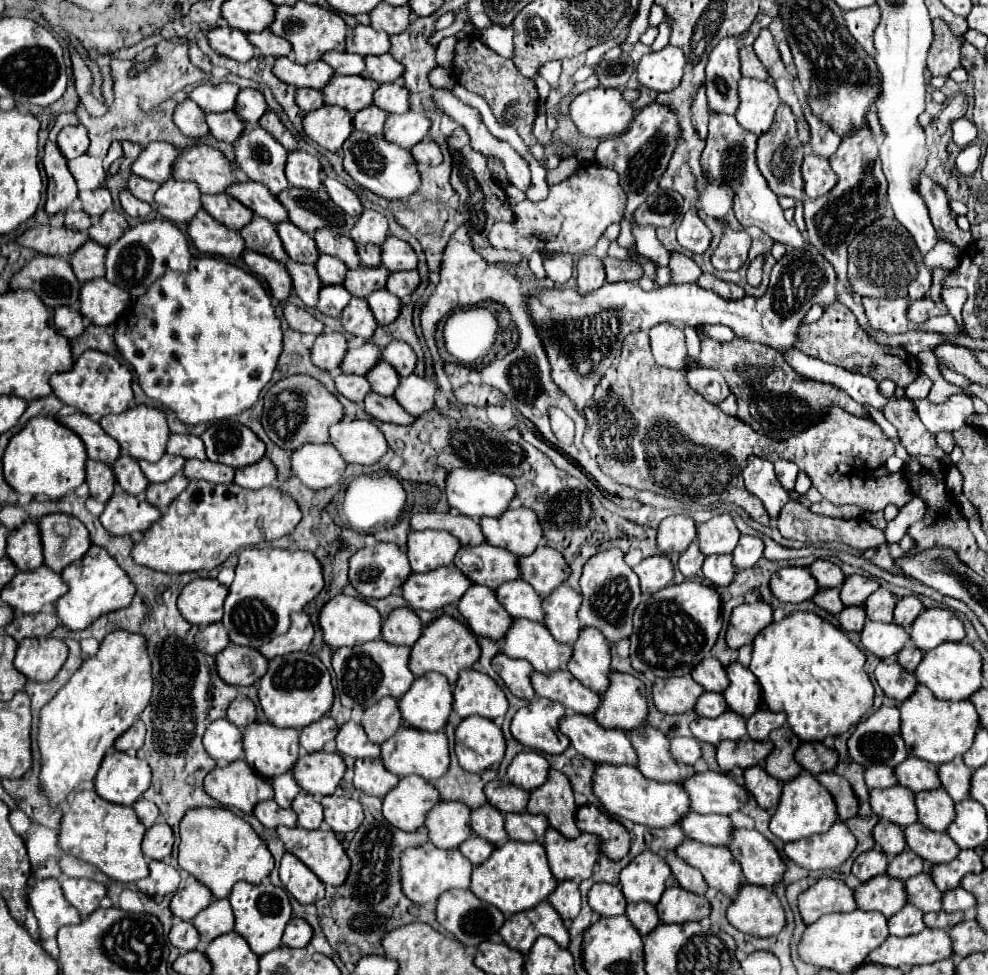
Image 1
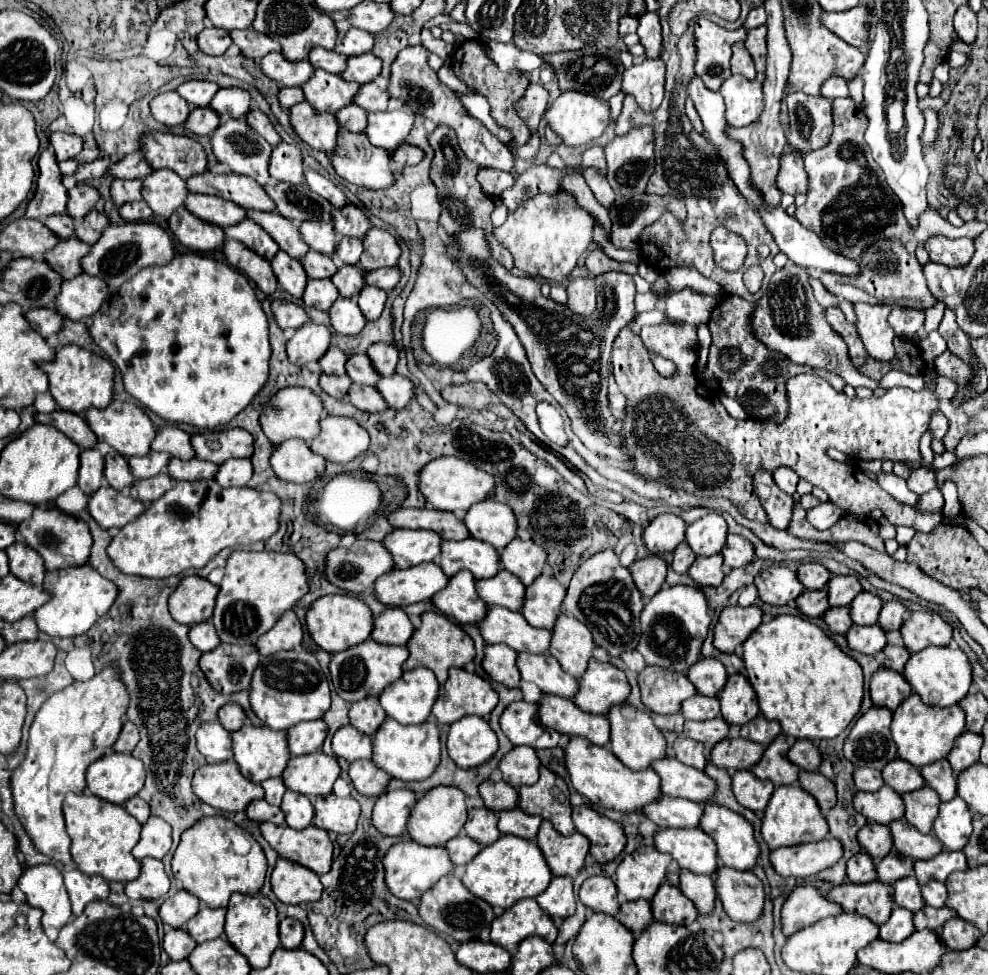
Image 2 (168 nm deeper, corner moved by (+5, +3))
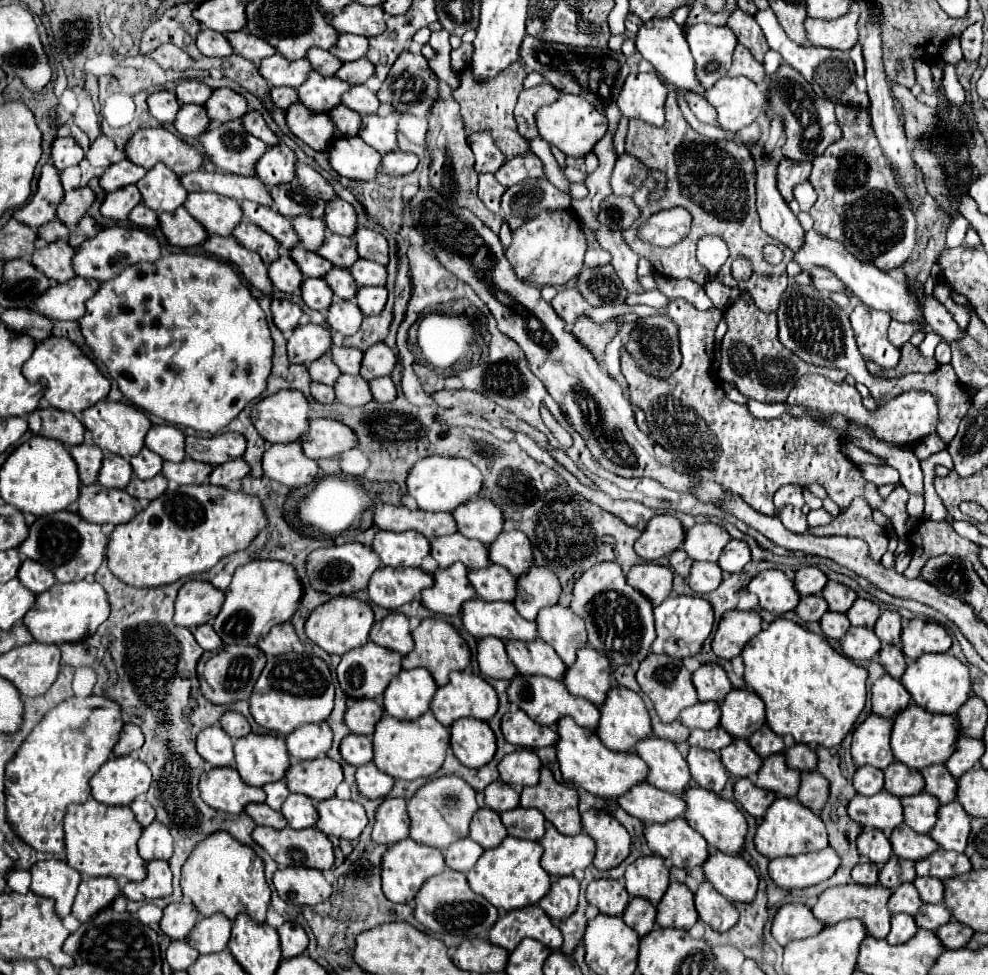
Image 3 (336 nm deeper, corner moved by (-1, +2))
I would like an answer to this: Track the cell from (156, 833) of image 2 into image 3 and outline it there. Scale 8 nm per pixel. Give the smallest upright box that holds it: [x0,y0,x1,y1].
[138,821,172,863]

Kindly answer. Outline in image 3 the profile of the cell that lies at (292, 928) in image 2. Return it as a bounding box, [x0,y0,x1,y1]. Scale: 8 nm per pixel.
[278,923,308,959]

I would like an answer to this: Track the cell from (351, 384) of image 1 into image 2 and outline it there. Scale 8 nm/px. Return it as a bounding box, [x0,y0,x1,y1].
[320,374,352,400]

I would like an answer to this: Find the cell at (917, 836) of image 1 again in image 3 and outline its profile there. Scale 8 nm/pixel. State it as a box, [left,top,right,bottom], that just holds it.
[890,823,938,861]

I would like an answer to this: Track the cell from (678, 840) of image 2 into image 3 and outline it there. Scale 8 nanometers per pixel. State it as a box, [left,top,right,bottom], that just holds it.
[644,817,708,869]

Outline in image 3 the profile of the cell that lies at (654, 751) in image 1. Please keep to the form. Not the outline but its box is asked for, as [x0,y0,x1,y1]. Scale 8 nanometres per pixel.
[596,683,652,753]

